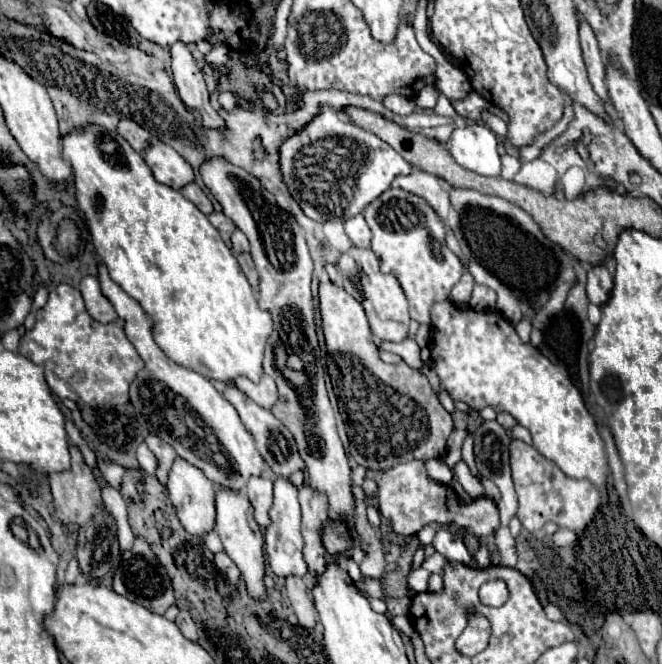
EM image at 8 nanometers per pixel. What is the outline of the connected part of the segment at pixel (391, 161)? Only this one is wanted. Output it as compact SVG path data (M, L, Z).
M321 106L311 122L283 140L279 146L279 168L291 196L305 216L315 222L347 220L361 214L371 200L391 186L397 174L413 170L387 142L343 120L331 106Z

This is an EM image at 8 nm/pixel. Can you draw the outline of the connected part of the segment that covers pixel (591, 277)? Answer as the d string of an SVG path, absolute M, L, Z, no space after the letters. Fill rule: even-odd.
M595 264L587 272L587 296L593 304L601 306L607 300L607 294L613 286L613 278L603 264Z

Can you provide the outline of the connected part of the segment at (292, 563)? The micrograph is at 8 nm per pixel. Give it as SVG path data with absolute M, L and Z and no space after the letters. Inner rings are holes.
M277 478L275 484L275 500L269 510L271 526L265 532L265 552L271 570L279 578L287 576L305 576L307 564L303 560L303 536L301 536L301 510L297 502L297 488L287 478Z

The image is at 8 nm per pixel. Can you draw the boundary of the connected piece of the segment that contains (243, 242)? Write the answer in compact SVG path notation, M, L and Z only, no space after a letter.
M235 230L233 236L231 236L231 244L233 244L233 254L243 254L243 252L249 252L249 240L247 236L241 232L241 230Z

